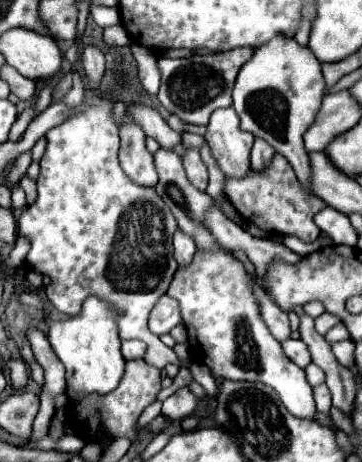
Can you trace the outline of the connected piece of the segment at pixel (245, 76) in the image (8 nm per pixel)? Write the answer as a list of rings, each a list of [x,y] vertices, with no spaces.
[[[273,37],[269,45],[255,49],[253,57],[241,67],[233,89],[233,107],[241,119],[241,129],[265,139],[281,153],[291,163],[301,187],[309,195],[315,193],[311,189],[311,165],[309,155],[303,149],[303,133],[319,111],[323,89],[325,81],[317,57],[309,47],[301,47],[295,39],[285,37]]]

